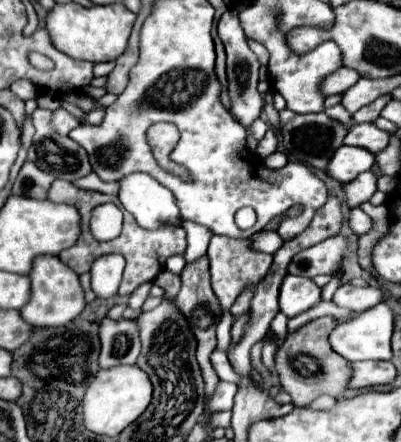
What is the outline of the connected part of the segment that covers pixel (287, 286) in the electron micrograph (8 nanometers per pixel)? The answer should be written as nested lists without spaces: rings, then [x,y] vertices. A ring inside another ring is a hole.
[[[286,276],[284,284],[280,288],[280,310],[288,316],[294,318],[300,312],[312,308],[314,304],[320,302],[322,288],[318,288],[312,280],[304,276]]]

